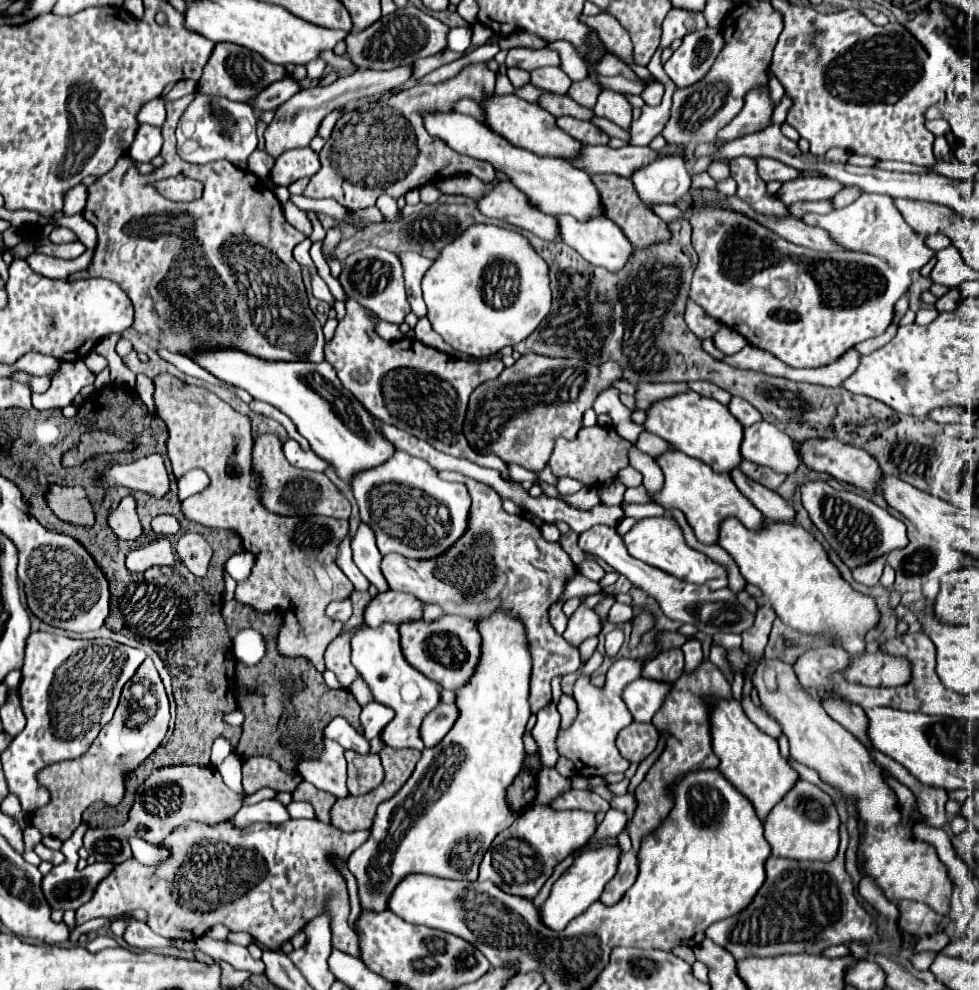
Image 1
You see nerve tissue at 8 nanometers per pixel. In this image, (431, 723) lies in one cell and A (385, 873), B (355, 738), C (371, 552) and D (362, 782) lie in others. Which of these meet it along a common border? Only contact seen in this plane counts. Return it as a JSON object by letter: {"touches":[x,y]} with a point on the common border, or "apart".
{"A":{"touches":[448,731]},"B":"apart","C":"apart","D":"apart"}

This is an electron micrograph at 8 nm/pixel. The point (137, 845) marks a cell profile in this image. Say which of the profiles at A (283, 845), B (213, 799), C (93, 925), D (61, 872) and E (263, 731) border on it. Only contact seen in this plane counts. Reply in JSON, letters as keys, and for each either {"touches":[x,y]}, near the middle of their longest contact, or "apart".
{"A":{"touches":[157,864]},"B":{"touches":[143,839]},"C":"apart","D":"apart","E":"apart"}

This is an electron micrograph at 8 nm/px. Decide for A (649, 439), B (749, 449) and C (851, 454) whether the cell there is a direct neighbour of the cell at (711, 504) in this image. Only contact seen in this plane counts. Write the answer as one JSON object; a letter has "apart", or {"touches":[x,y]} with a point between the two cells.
{"A":{"touches":[662,453]},"B":"apart","C":"apart"}

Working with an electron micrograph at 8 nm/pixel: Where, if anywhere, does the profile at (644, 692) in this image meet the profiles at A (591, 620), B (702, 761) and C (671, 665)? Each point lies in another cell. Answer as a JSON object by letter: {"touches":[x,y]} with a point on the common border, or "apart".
{"A":"apart","B":{"touches":[662,703]},"C":{"touches":[656,680]}}

